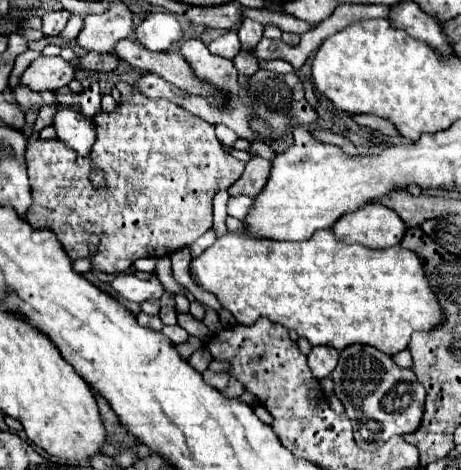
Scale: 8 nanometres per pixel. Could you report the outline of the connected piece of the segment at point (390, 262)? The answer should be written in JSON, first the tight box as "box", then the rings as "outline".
{"box":[191,229,445,357],"outline":[[[319,229],[319,231],[315,231],[315,235],[311,239],[307,239],[307,241],[295,241],[295,243],[255,239],[255,237],[247,237],[245,233],[227,233],[225,237],[217,239],[209,249],[205,249],[203,255],[199,255],[197,259],[193,259],[191,261],[191,269],[193,269],[199,285],[203,289],[211,291],[219,299],[221,307],[227,309],[227,311],[231,311],[231,315],[237,319],[237,323],[251,325],[259,317],[267,317],[267,319],[271,319],[271,321],[275,321],[275,323],[279,323],[279,325],[283,325],[287,329],[295,329],[297,335],[309,339],[311,345],[329,345],[329,347],[335,347],[337,351],[343,351],[345,347],[349,347],[353,343],[361,343],[361,345],[377,347],[385,355],[393,357],[395,353],[399,353],[399,351],[403,351],[403,349],[409,347],[411,335],[415,331],[431,331],[431,329],[439,327],[445,321],[445,315],[443,315],[443,309],[439,307],[435,291],[433,291],[431,283],[427,281],[423,263],[421,263],[421,259],[413,251],[403,249],[399,245],[393,245],[389,249],[369,249],[369,247],[363,247],[363,245],[343,245],[341,241],[335,239],[335,235],[333,235],[331,229]]]}

